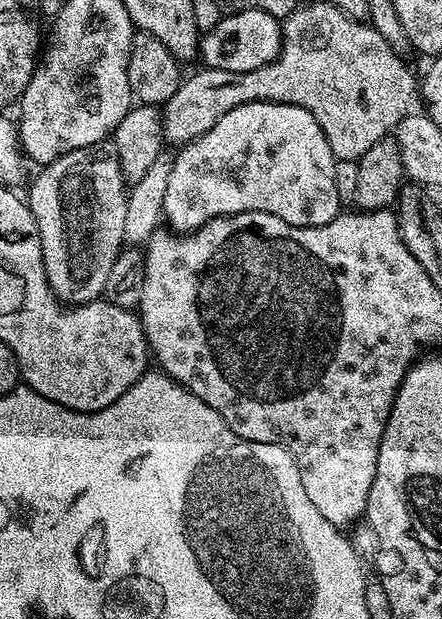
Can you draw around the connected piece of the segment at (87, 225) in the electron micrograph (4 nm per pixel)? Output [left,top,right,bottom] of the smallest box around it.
[28,143,128,306]

